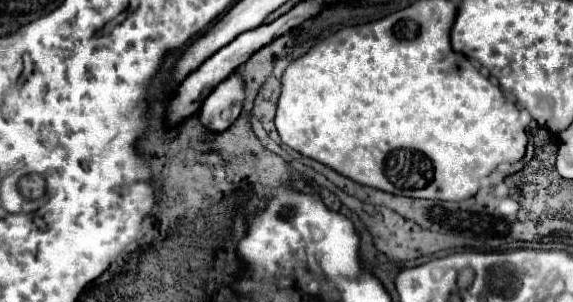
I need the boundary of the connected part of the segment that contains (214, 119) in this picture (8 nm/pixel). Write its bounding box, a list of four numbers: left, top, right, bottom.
[199,70,245,132]

